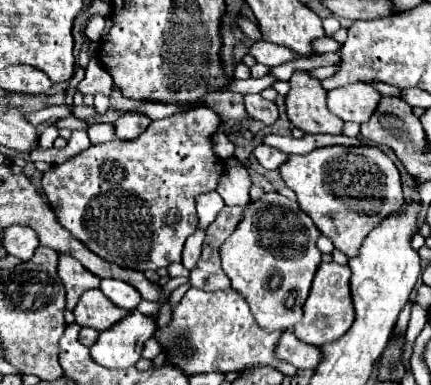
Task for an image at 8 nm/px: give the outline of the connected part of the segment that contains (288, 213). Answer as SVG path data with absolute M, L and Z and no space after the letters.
M267 192L247 204L235 232L221 246L223 270L231 286L249 302L263 330L287 332L293 328L293 322L301 320L313 276L321 264L321 252L317 248L319 236L321 232L295 200Z

